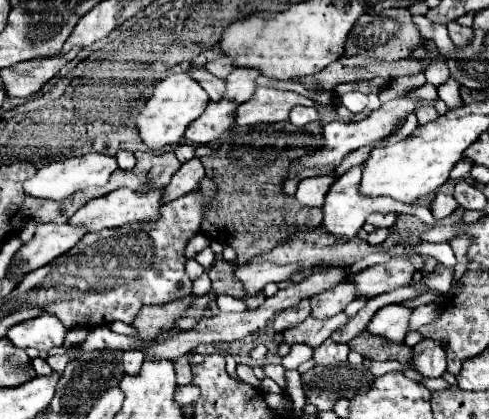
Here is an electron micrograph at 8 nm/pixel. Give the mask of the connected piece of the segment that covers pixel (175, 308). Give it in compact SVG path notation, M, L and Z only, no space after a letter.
M187 295L187 297L179 297L179 301L169 301L167 305L143 307L133 321L133 325L139 331L139 339L153 339L155 335L175 327L175 321L191 307L193 301L195 295Z

